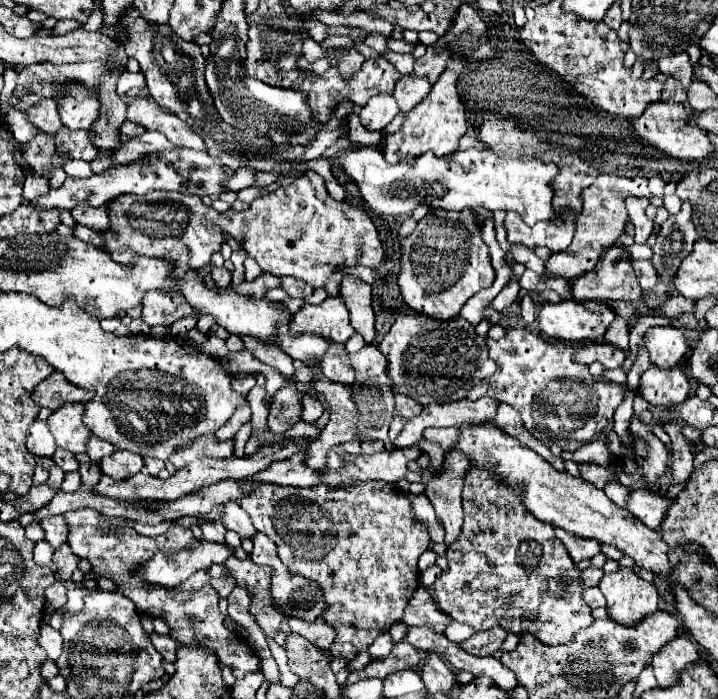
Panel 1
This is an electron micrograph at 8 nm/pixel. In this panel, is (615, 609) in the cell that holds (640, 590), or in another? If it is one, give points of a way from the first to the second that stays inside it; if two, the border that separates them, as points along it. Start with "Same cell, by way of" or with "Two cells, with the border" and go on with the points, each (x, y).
Same cell, by way of (628, 595)

